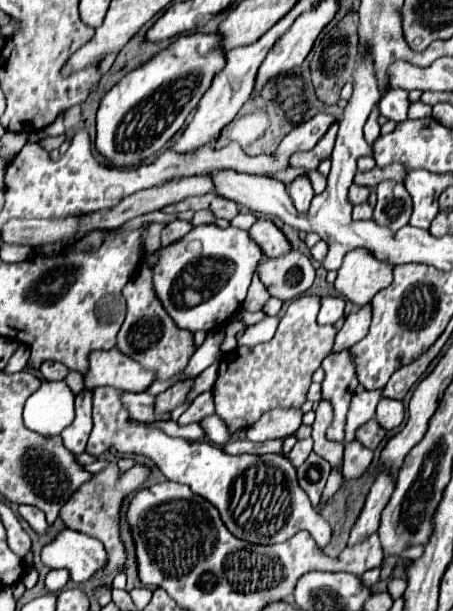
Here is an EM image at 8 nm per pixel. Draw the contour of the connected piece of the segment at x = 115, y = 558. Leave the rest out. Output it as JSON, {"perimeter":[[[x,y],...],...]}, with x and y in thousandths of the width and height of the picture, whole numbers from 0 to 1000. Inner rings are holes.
{"perimeter":[[[243,758],[230,771],[212,774],[208,784],[199,784],[194,791],[185,791],[159,813],[155,820],[137,830],[132,836],[132,849],[168,866],[168,869],[181,869],[199,879],[212,879],[230,889],[234,895],[234,905],[238,905],[238,918],[234,918],[234,928],[225,928],[225,935],[212,935],[208,938],[208,948],[225,948],[243,938],[256,938],[274,928],[278,921],[278,895],[269,889],[269,876],[265,876],[265,827],[274,820],[274,813],[291,804],[305,804],[331,781],[331,771],[336,764],[322,764],[313,758],[300,758],[296,764],[287,764],[283,771],[269,771],[260,768],[256,758]]]}

